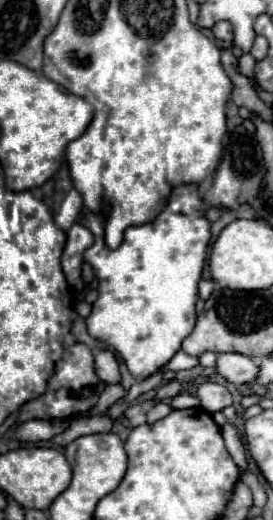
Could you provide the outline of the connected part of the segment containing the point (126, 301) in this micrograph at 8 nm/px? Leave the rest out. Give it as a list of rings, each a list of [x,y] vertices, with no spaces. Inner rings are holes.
[[[196,185],[176,187],[168,197],[168,205],[156,217],[156,221],[140,227],[128,227],[124,231],[124,241],[118,249],[108,249],[104,245],[104,223],[100,215],[82,213],[80,217],[82,225],[86,225],[94,235],[94,245],[86,249],[84,261],[94,267],[94,273],[98,277],[98,299],[86,319],[88,333],[90,337],[104,341],[110,351],[114,351],[124,361],[128,371],[140,381],[148,379],[150,375],[158,373],[162,367],[168,365],[168,361],[180,349],[182,341],[186,339],[186,335],[190,335],[196,323],[198,281],[202,277],[210,243],[210,223],[198,209],[202,201],[196,193]]]

